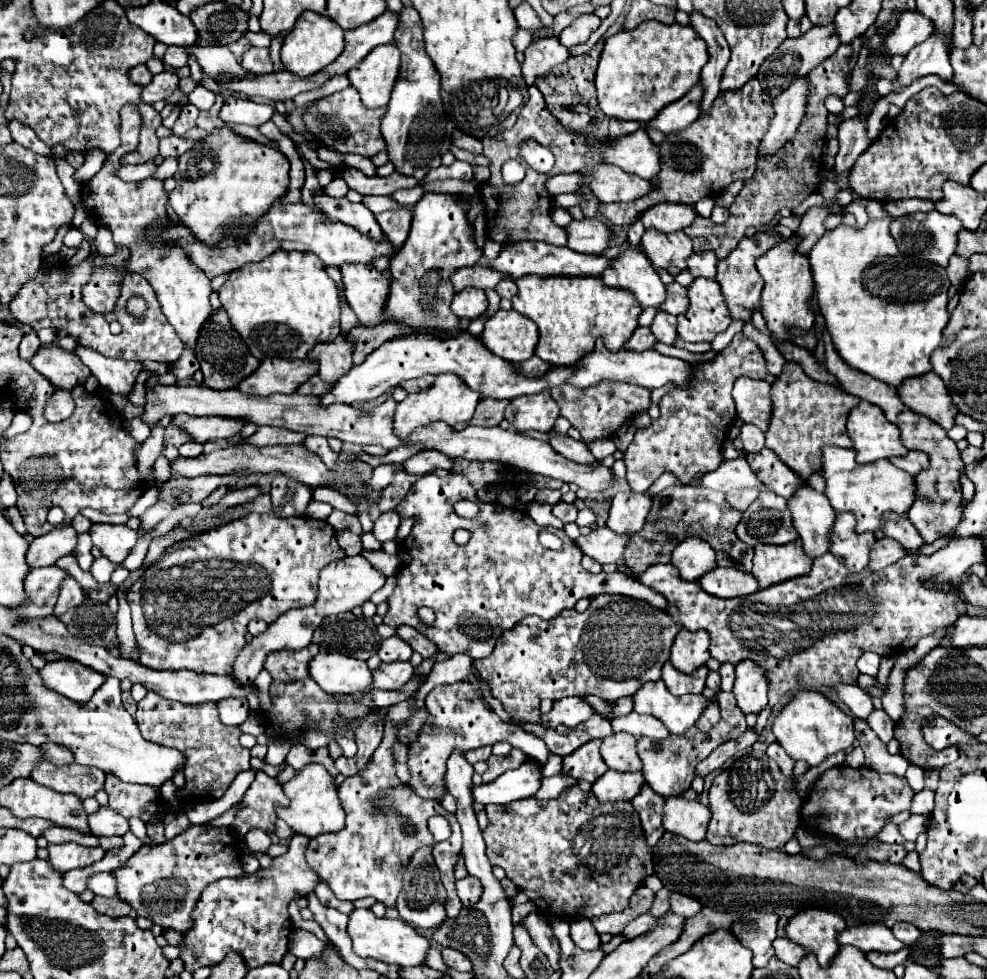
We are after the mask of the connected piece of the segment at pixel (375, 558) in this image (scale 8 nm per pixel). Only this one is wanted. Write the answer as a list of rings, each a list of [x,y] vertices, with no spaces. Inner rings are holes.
[[[364,550],[362,552],[380,572],[384,572],[384,574],[388,574],[388,564],[390,564],[390,556],[384,552],[384,550],[380,550],[380,552],[368,552],[368,550]]]

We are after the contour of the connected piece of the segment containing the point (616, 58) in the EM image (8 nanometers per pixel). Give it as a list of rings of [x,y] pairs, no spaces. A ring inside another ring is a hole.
[[[648,20],[634,30],[620,30],[606,38],[596,70],[596,92],[600,110],[616,120],[648,122],[664,106],[686,96],[708,62],[708,46],[692,26],[662,24]]]

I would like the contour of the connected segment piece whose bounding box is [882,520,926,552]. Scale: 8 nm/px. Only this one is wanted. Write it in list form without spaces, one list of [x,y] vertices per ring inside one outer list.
[[[910,520],[908,522],[884,522],[882,532],[888,538],[896,538],[896,542],[900,542],[910,552],[918,552],[926,544],[922,536],[918,534],[918,530],[910,524]]]

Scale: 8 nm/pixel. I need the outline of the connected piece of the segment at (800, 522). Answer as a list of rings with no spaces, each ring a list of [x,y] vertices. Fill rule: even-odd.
[[[800,490],[796,498],[788,500],[794,526],[800,534],[806,556],[818,558],[830,550],[830,532],[836,512],[832,510],[826,496],[816,490]]]

